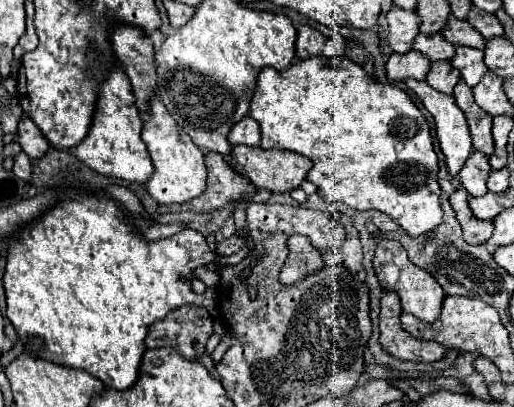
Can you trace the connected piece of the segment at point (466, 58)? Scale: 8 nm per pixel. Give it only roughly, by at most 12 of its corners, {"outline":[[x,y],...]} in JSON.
{"outline":[[456,47],[450,61],[468,87],[488,71],[482,51]]}

